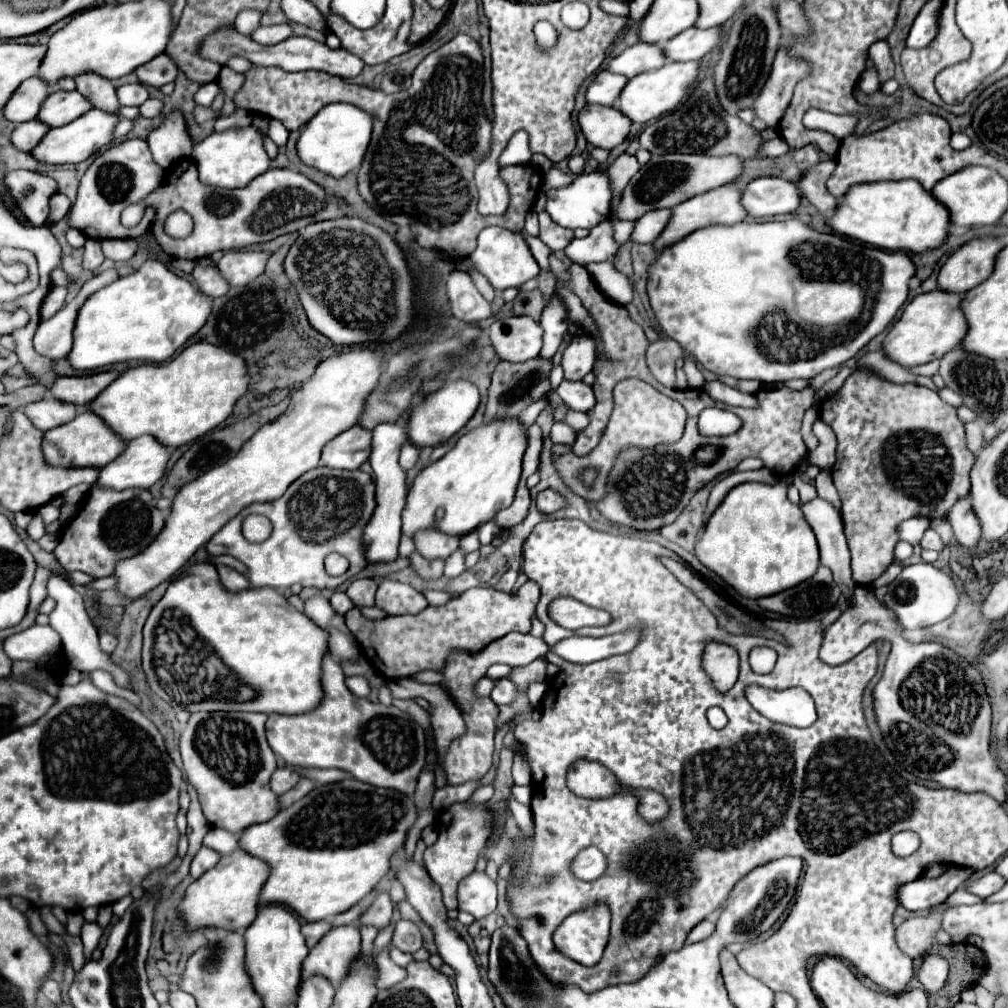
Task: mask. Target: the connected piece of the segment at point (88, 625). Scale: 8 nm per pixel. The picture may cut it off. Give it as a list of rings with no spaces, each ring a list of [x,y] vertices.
[[[51,576],[49,582],[47,582],[47,592],[57,602],[55,610],[49,614],[49,626],[61,636],[63,650],[65,650],[65,656],[67,656],[69,666],[75,668],[75,670],[79,670],[79,672],[83,672],[83,670],[87,670],[87,672],[105,670],[105,672],[109,672],[113,676],[113,682],[119,688],[131,690],[131,678],[127,678],[127,672],[125,670],[119,670],[119,666],[115,666],[115,662],[111,662],[111,654],[105,654],[99,648],[99,638],[97,638],[99,632],[97,632],[95,624],[91,622],[91,618],[85,612],[81,594],[71,586],[71,582],[65,576]]]

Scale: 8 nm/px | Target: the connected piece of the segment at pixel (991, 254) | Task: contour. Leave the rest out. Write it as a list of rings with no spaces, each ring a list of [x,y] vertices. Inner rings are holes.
[[[977,238],[963,244],[939,270],[939,290],[963,294],[993,272],[995,256],[1003,248],[997,238]]]

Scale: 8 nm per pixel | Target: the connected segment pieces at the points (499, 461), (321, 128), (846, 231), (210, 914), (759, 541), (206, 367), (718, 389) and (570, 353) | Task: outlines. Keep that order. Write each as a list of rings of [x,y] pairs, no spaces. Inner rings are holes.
[[[517,420],[491,422],[463,434],[441,460],[423,468],[413,480],[403,508],[401,532],[413,538],[421,530],[435,528],[443,534],[465,536],[493,520],[499,510],[513,502],[525,446],[525,428]],[[439,508],[445,510],[441,520],[435,518]]]
[[[327,104],[303,128],[297,138],[297,156],[303,164],[333,178],[359,170],[371,140],[371,116],[353,104]]]
[[[915,180],[899,182],[863,182],[855,184],[837,202],[835,214],[825,218],[825,224],[843,236],[871,244],[883,250],[925,252],[943,244],[949,226],[947,210],[923,190]]]
[[[235,850],[223,856],[215,868],[207,870],[185,890],[183,902],[179,904],[179,918],[183,918],[183,926],[187,926],[187,932],[199,930],[203,926],[215,926],[227,932],[245,930],[255,920],[257,898],[267,880],[267,872],[269,868],[265,862],[243,850]]]
[[[745,482],[735,486],[735,490],[727,494],[727,498],[721,502],[721,506],[715,510],[715,514],[707,522],[705,532],[701,534],[697,542],[695,554],[699,562],[711,572],[715,572],[725,584],[729,584],[741,596],[753,598],[753,600],[797,586],[799,582],[805,582],[807,578],[811,578],[811,574],[819,568],[819,546],[815,540],[815,534],[811,526],[807,524],[807,520],[803,518],[801,508],[789,502],[785,482],[777,482],[773,486]]]
[[[197,342],[187,346],[175,358],[161,362],[161,364],[145,364],[139,368],[131,368],[123,372],[115,382],[111,382],[95,400],[79,410],[87,410],[97,414],[121,440],[129,442],[131,438],[139,438],[139,434],[151,434],[159,438],[167,448],[179,448],[195,438],[207,434],[209,430],[217,428],[233,410],[233,404],[245,394],[249,384],[249,374],[245,368],[243,358],[233,354],[221,346],[213,346],[207,342]]]
[[[715,380],[715,382],[707,382],[703,388],[707,390],[707,394],[711,394],[711,398],[715,398],[715,400],[719,400],[719,402],[725,402],[725,404],[729,404],[729,406],[749,408],[749,406],[755,406],[755,404],[757,404],[757,402],[755,402],[755,396],[745,394],[745,392],[739,392],[739,390],[735,390],[735,388],[729,388],[729,386],[725,386],[725,384],[717,382],[717,380]]]
[[[589,336],[573,338],[573,342],[565,348],[561,358],[565,380],[571,382],[583,380],[583,376],[593,370],[593,364],[595,364],[595,342]]]

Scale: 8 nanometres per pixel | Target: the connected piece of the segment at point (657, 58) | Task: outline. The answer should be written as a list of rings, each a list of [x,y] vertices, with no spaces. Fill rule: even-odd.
[[[639,42],[635,46],[627,48],[617,58],[613,58],[609,62],[607,70],[613,72],[613,74],[623,74],[625,78],[633,78],[635,74],[657,70],[663,64],[665,64],[665,56],[663,56],[663,52],[661,52],[659,46]]]

